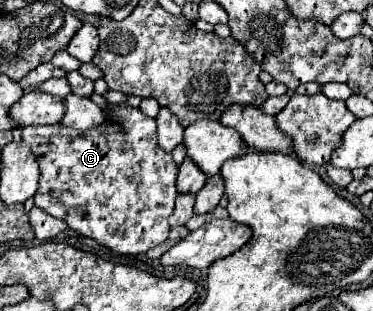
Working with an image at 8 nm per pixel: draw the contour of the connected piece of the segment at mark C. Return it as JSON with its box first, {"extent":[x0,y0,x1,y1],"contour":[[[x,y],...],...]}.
{"extent":[22,106,178,254],"contour":[[[114,106],[106,112],[104,126],[98,126],[98,130],[58,130],[58,124],[22,128],[22,140],[30,146],[40,166],[40,188],[34,194],[34,204],[46,214],[64,220],[74,232],[96,240],[116,254],[148,252],[156,244],[166,242],[170,232],[168,218],[178,196],[174,188],[178,166],[158,146],[156,138],[156,120],[130,106]]]}

